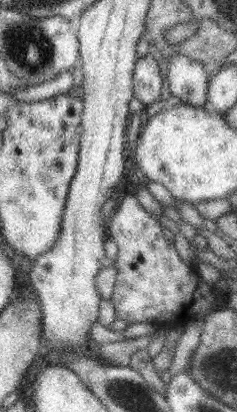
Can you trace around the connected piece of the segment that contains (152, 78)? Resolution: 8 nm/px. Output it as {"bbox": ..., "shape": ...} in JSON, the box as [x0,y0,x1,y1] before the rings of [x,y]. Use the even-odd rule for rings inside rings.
{"bbox":[133,53,163,106],"shape":[[[147,53],[142,58],[137,57],[133,66],[133,96],[145,106],[152,102],[159,101],[161,94],[159,92],[163,80],[159,73],[160,67],[151,54]]]}

